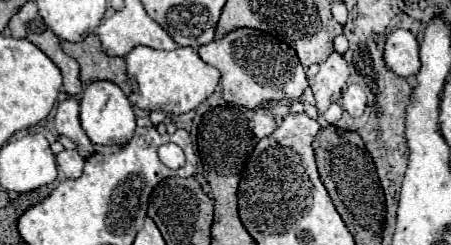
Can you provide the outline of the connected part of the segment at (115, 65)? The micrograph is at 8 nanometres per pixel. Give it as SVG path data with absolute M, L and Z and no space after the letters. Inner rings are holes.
M96 35L86 37L80 43L68 43L62 41L62 49L66 55L74 57L80 63L80 81L92 83L92 81L112 81L116 83L126 95L132 93L132 85L126 77L126 63L122 57L108 57L100 49L100 39Z

